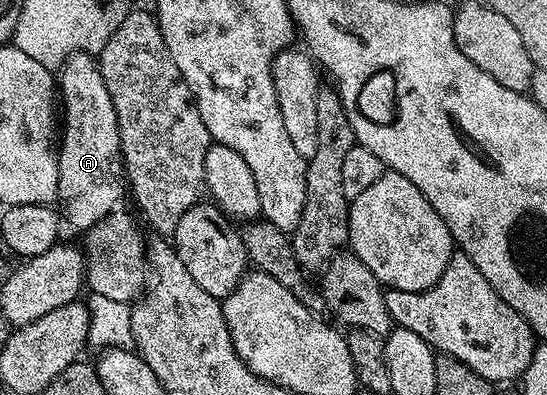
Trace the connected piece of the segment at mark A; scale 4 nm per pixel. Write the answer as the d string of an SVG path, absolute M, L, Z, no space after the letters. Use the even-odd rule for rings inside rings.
M75 52L69 57L58 73L57 88L61 93L57 204L66 223L68 220L73 227L86 230L116 211L118 204L115 203L125 192L123 142L119 137L117 110L99 69L99 61L90 52Z

